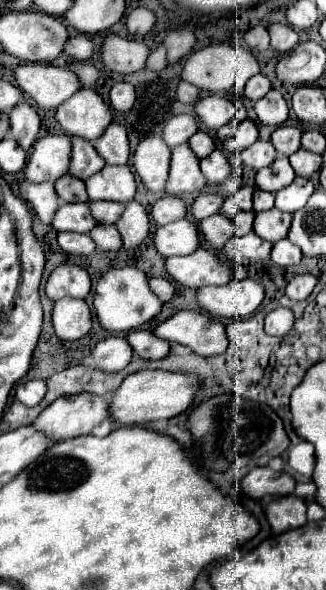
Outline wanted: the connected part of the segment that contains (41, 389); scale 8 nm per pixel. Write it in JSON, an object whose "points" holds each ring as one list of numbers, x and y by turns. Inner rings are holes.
{"points":[[42,379,26,381,26,383,18,385,18,389,16,389,16,399,20,399,28,407,38,405,44,395,46,395,46,381,42,381]]}

